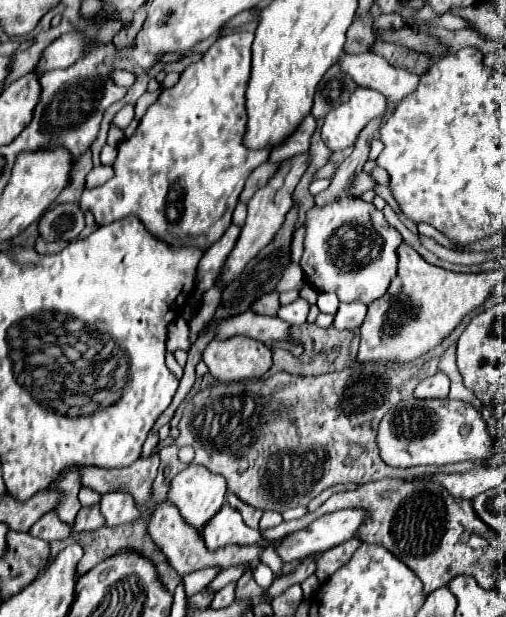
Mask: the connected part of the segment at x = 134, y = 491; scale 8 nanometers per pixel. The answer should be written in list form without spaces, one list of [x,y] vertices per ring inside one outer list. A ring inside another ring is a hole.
[[[153,453],[151,457],[137,459],[133,465],[123,469],[105,469],[105,467],[89,467],[89,465],[63,469],[61,477],[53,481],[53,485],[59,485],[69,473],[77,471],[83,487],[89,487],[101,495],[111,491],[123,491],[135,499],[137,507],[145,507],[153,499],[153,481],[157,469],[159,469],[159,453]]]

